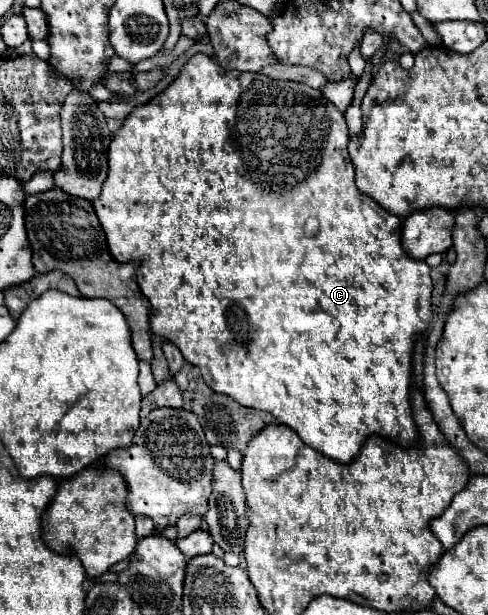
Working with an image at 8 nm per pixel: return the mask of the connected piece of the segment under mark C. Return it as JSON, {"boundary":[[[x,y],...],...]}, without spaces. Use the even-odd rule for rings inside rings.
{"boundary":[[[200,52],[194,54],[164,92],[136,106],[124,118],[122,128],[112,134],[108,176],[100,198],[94,200],[92,206],[106,232],[114,260],[136,264],[138,286],[152,306],[152,332],[174,342],[184,358],[202,370],[202,378],[212,390],[232,396],[242,406],[270,412],[280,424],[298,432],[308,446],[338,462],[350,462],[358,456],[362,442],[372,434],[392,438],[402,446],[412,446],[410,442],[418,438],[408,388],[412,382],[414,336],[426,332],[432,322],[430,268],[424,260],[412,260],[402,250],[400,218],[382,210],[378,202],[356,188],[354,166],[348,156],[344,114],[328,102],[320,90],[290,80],[272,80],[262,72],[228,72],[220,68],[214,58]]]}

